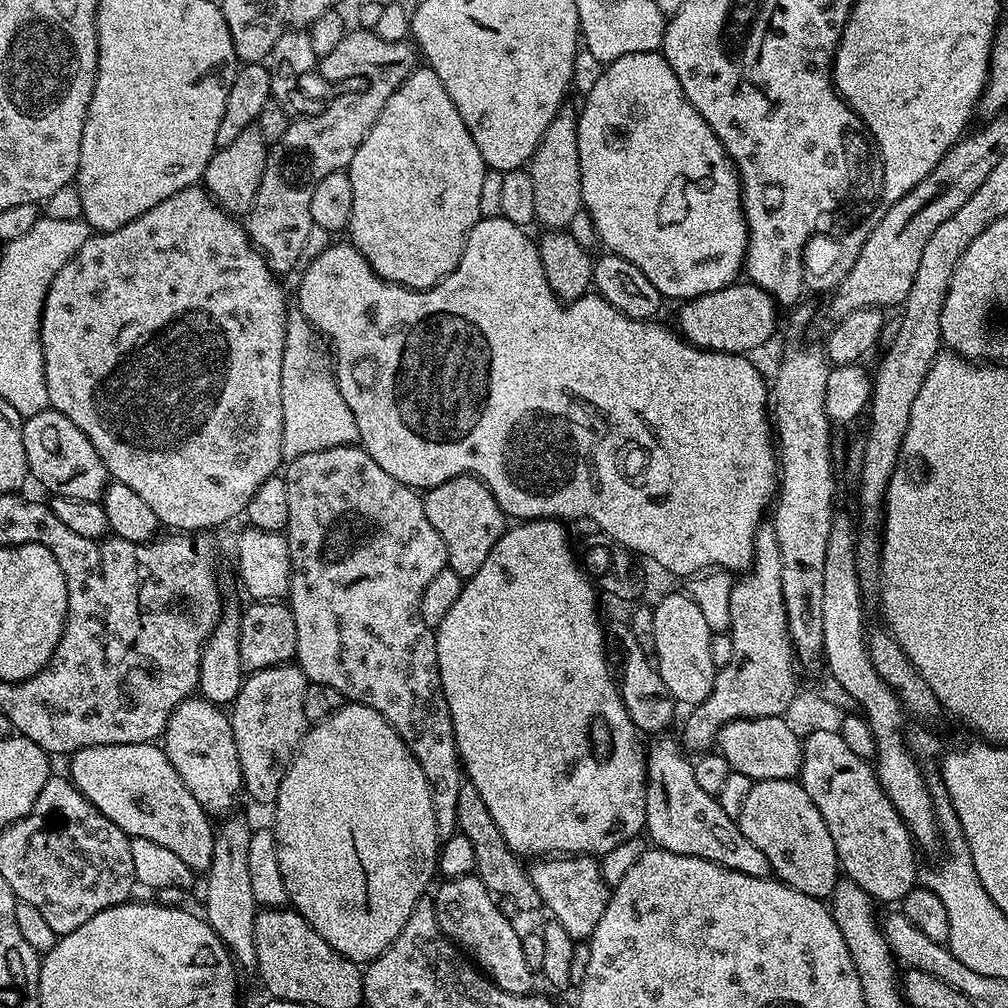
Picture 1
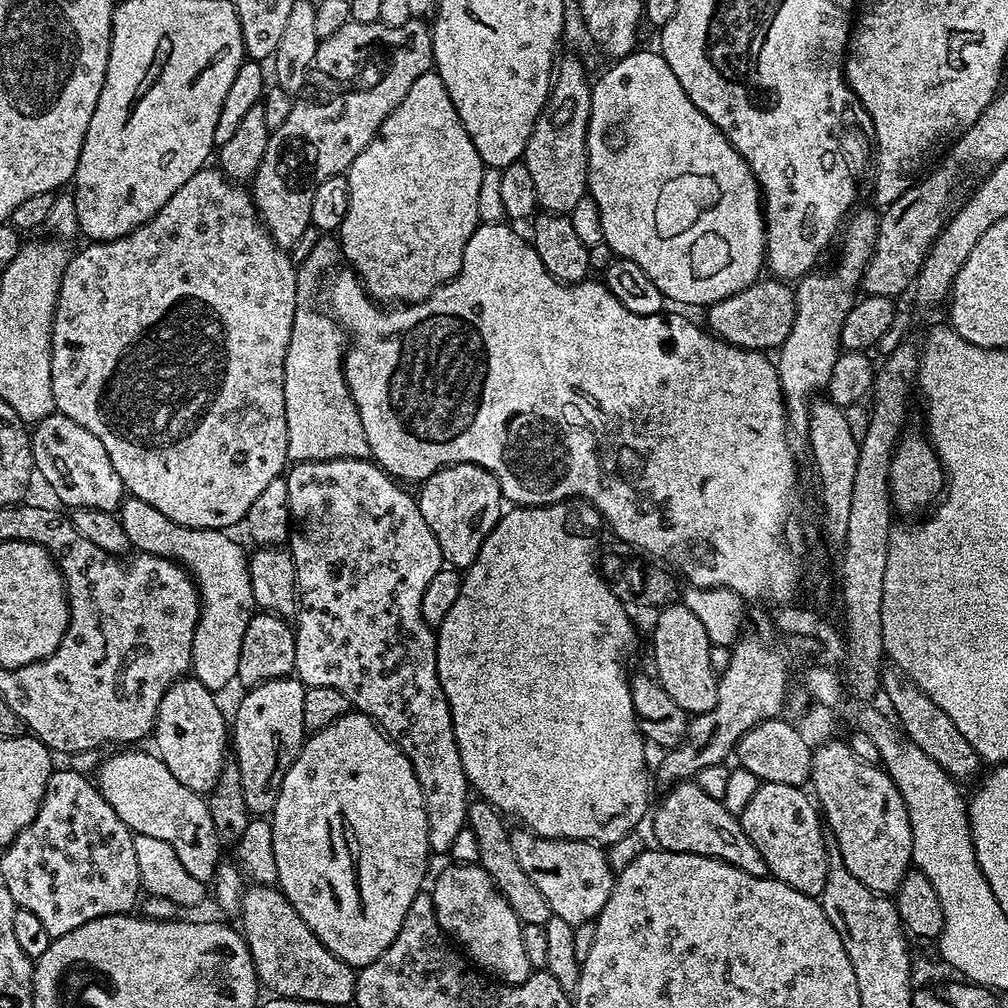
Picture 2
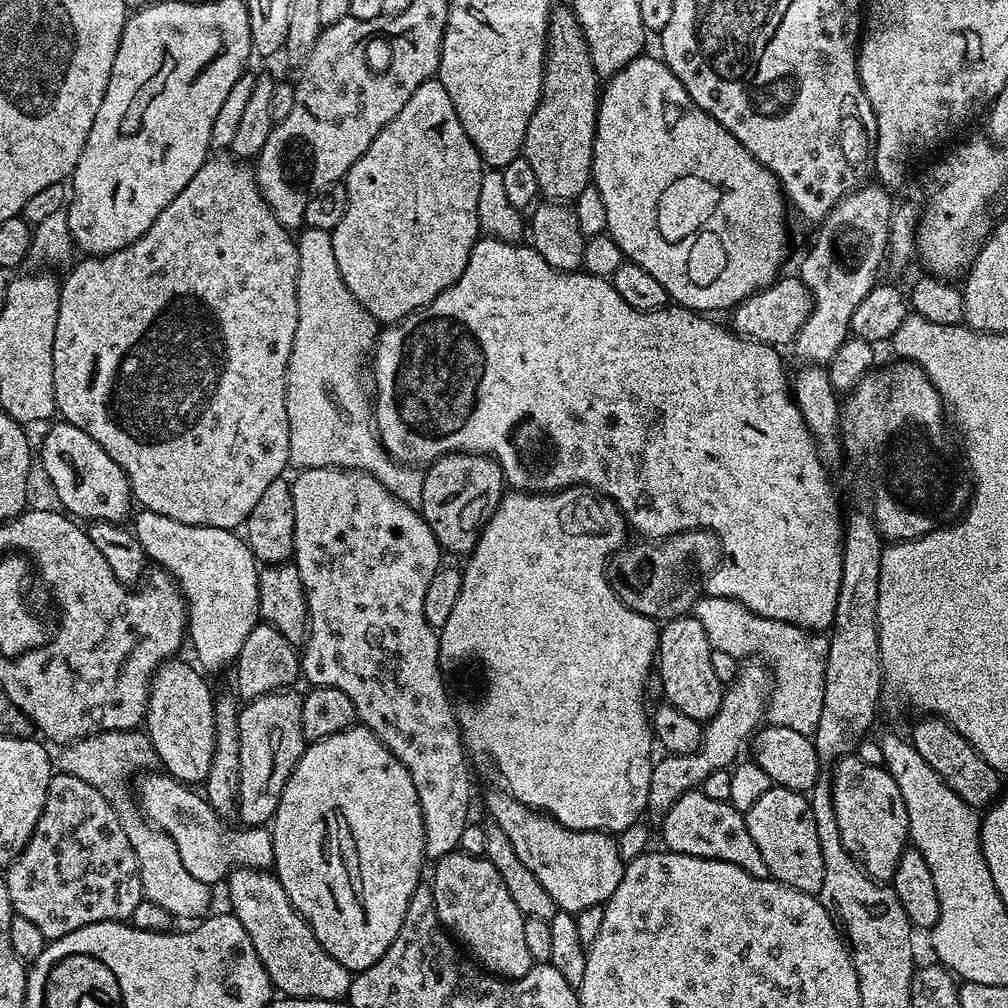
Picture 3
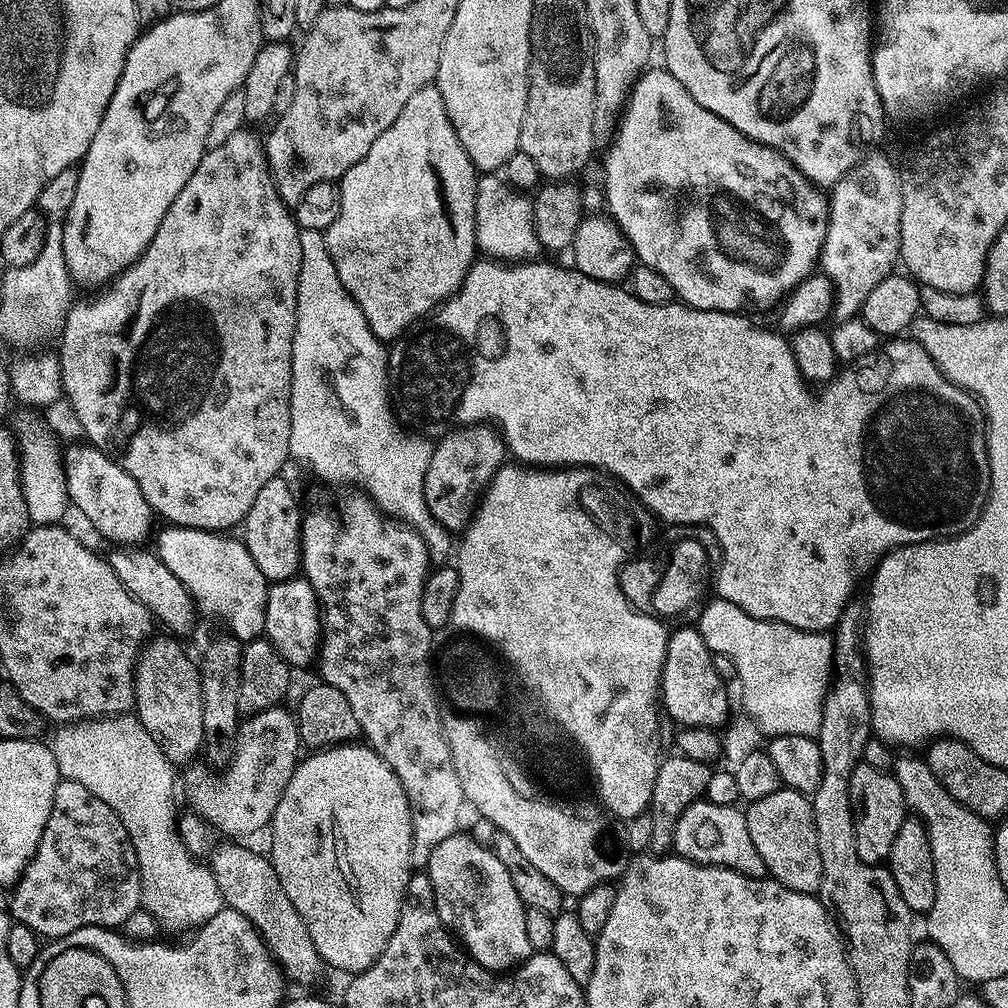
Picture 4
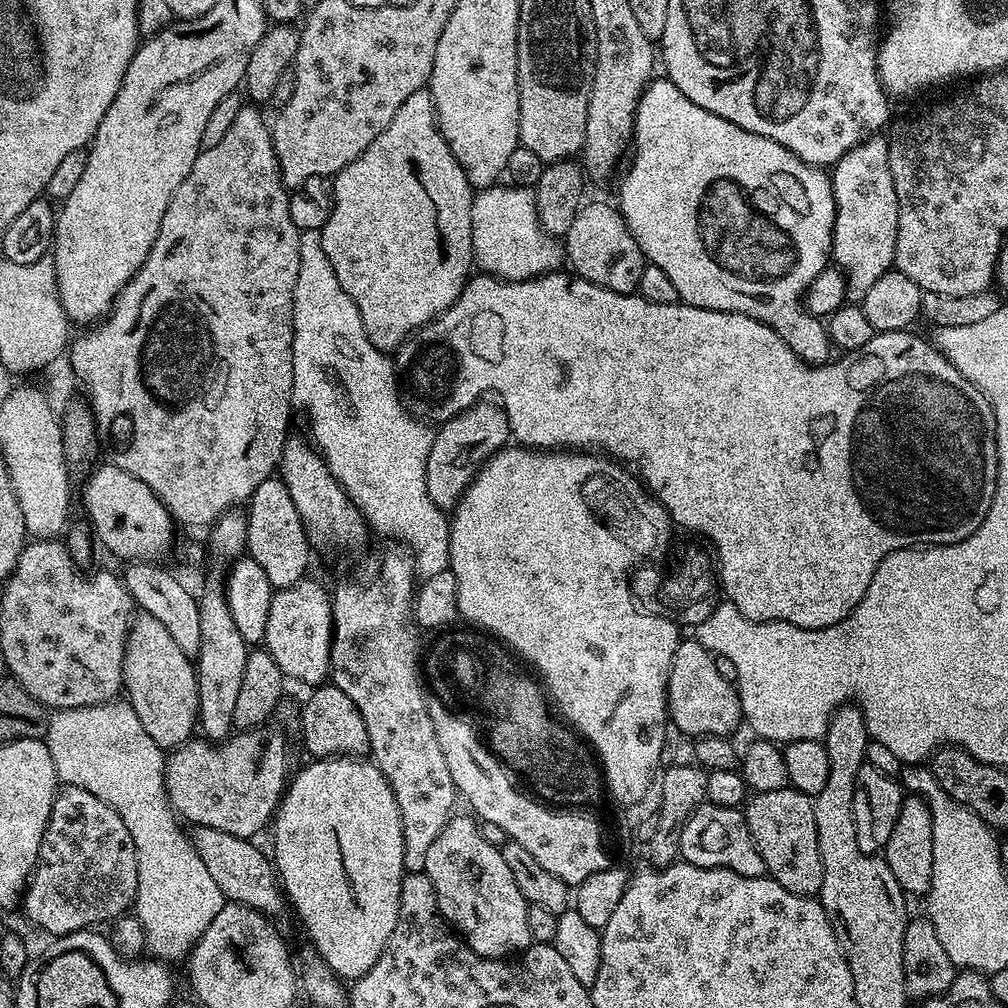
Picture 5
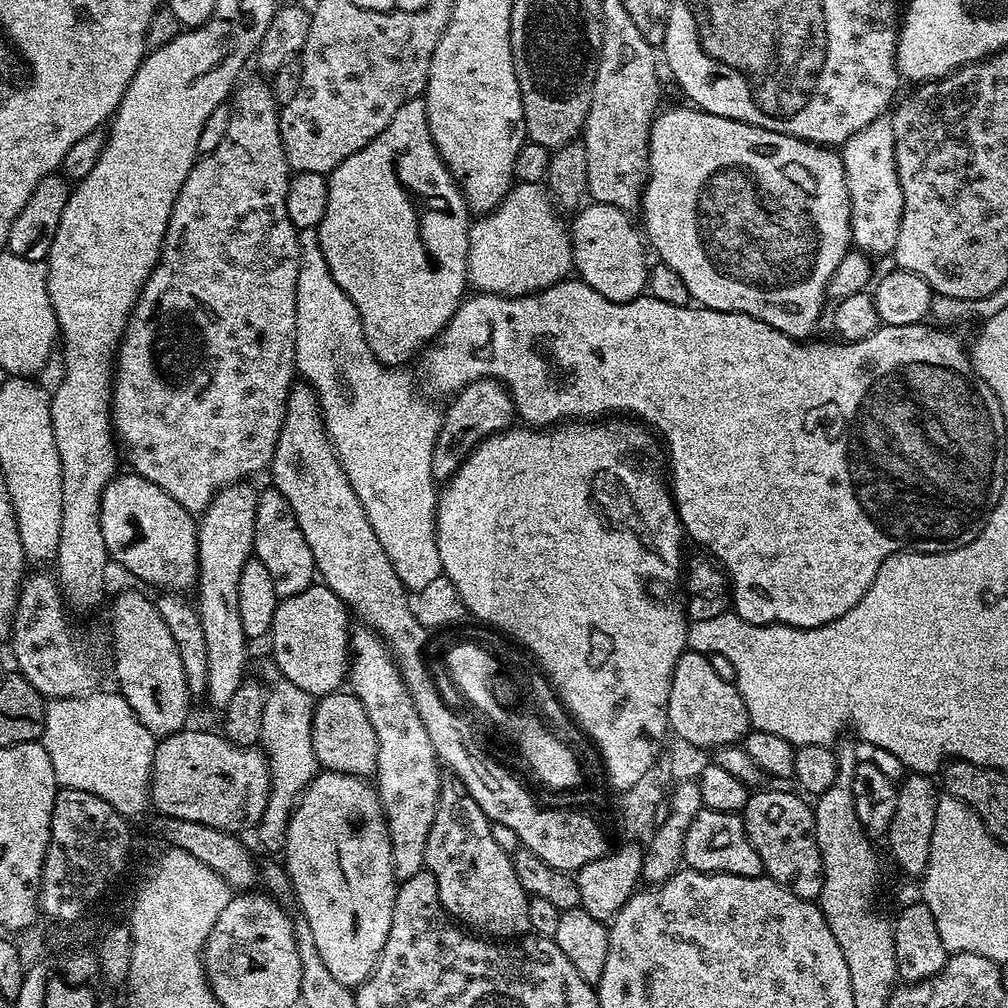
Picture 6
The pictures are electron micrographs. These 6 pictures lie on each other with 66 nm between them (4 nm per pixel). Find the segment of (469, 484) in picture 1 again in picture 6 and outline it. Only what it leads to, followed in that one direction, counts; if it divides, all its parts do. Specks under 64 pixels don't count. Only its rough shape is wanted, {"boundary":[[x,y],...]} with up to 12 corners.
{"boundary":[[472,380],[443,409],[430,458],[448,481],[486,437],[513,427],[512,393]]}

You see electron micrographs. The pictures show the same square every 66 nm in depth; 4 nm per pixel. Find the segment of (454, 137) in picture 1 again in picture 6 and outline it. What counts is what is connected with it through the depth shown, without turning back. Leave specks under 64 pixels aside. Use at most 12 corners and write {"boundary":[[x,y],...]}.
{"boundary":[[423,99],[328,176],[320,249],[374,358],[460,309],[470,209]]}

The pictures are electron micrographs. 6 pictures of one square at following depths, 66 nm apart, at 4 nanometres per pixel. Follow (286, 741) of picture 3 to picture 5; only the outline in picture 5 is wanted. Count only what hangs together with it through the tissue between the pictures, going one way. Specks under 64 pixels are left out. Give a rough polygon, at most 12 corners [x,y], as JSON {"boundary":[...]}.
{"boundary":[[261,726],[190,738],[164,765],[172,811],[252,840],[289,772]]}

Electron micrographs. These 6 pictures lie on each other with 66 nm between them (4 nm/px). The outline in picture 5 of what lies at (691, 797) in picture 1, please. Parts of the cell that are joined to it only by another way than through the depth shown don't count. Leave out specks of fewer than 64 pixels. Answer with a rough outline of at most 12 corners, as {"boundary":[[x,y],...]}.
{"boundary":[[701,804],[679,859],[765,875],[740,808]]}

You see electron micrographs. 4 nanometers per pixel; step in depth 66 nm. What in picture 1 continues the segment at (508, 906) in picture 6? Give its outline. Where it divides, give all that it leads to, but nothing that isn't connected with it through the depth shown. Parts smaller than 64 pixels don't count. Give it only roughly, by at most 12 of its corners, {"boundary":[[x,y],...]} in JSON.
{"boundary":[[475,874],[445,879],[445,936],[506,993],[529,995],[522,940]]}

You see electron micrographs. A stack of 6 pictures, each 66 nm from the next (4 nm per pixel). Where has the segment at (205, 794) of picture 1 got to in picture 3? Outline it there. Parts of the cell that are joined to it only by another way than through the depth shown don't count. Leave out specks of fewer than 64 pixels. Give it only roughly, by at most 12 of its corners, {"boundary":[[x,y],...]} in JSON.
{"boundary":[[195,663],[161,664],[146,731],[163,771],[203,785],[214,695]]}

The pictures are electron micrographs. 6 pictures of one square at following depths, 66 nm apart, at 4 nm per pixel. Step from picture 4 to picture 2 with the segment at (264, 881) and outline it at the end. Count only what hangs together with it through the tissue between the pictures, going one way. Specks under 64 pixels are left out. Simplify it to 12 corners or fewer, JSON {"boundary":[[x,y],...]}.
{"boundary":[[252,884],[240,930],[263,989],[342,1006],[355,969],[279,887]]}

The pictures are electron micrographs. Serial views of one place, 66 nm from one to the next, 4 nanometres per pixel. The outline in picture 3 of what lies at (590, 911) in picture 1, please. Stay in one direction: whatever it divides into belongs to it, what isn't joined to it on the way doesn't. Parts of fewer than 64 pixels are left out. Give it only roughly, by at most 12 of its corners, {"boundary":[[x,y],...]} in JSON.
{"boundary":[[501,790],[488,796],[526,870],[557,909],[618,890],[617,837],[570,830]]}

